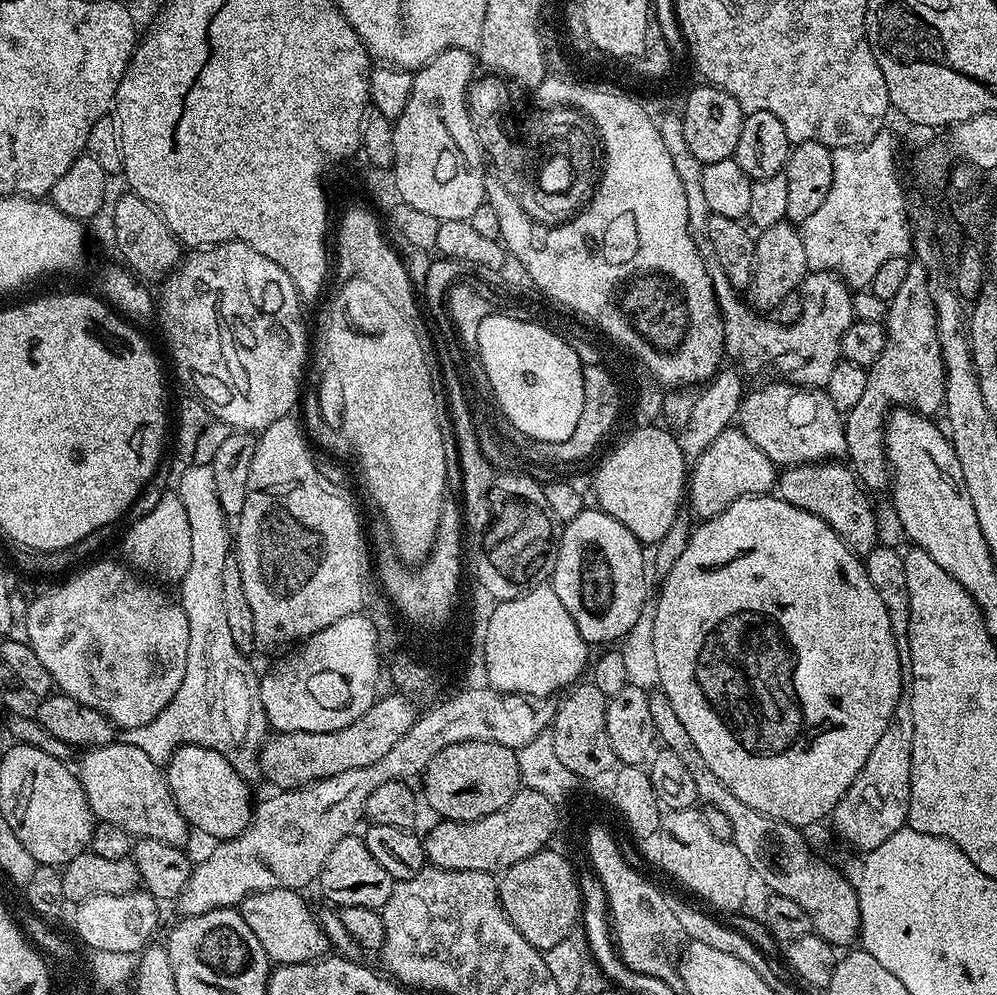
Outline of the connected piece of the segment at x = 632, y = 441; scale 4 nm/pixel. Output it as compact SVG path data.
M637 427L634 431L601 462L594 485L596 504L601 512L622 522L622 526L626 526L626 530L630 530L630 534L634 534L641 545L655 546L662 538L666 538L666 530L670 530L670 526L681 519L680 503L683 505L686 500L686 461L676 436L668 428Z

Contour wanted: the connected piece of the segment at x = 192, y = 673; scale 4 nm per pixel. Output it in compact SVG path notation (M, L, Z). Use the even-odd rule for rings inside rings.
M211 464L187 466L180 476L180 485L174 488L177 496L182 498L182 506L186 506L186 519L190 522L190 570L186 570L183 580L179 581L179 604L184 607L186 622L190 626L190 650L186 650L186 678L182 678L182 686L178 686L178 694L170 698L170 702L154 718L154 722L146 722L146 726L125 728L122 732L123 743L144 748L146 754L156 756L156 744L197 744L210 750L218 750L230 766L245 778L257 775L260 767L260 746L270 732L270 725L260 697L260 682L257 673L252 673L248 665L249 657L234 646L234 637L230 634L230 625L226 623L226 609L222 607L222 570L226 567L226 558L230 554L230 520L224 515L218 502L218 490L214 490L214 470Z

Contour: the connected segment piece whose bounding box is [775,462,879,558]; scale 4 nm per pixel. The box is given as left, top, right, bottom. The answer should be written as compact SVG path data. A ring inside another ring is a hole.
M847 463L793 464L785 467L779 473L775 491L780 499L790 502L790 506L798 506L814 514L814 518L822 518L822 522L826 522L826 526L830 526L830 530L834 530L838 538L842 538L842 542L854 555L863 558L877 548L877 509L868 501L869 493Z

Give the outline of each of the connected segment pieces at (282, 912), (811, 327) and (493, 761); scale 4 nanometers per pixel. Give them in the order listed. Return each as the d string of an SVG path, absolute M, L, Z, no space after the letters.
M279 888L250 894L238 905L246 926L254 930L254 938L262 942L262 950L266 950L273 965L310 962L321 959L329 951L330 945L320 929L317 913L312 913L300 896L303 895L297 889Z
M715 258L709 259L707 266L724 323L725 353L744 352L742 368L745 373L765 368L776 375L773 377L794 383L800 388L827 389L830 374L842 359L840 343L844 332L850 330L853 320L857 319L852 304L853 293L848 285L835 272L809 271L798 289L802 296L802 314L798 322L778 324L761 318L743 299L740 301L736 297L739 296L738 289L730 286L730 278L722 274Z
M458 742L454 746L446 746L446 750L442 750L438 754L434 754L434 758L428 763L428 769L422 774L424 780L424 796L428 799L428 804L437 812L437 817L445 820L477 820L486 814L494 814L494 810L502 810L502 806L506 806L510 802L510 798L514 798L514 794L520 791L522 783L520 780L517 753L513 749L506 746L498 746L498 742Z

